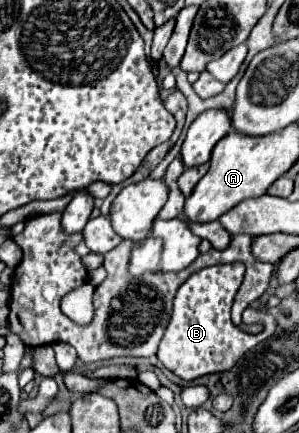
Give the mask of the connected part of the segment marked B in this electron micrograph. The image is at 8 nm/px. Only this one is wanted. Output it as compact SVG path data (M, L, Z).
M241 262L209 266L191 274L179 286L173 300L173 314L161 338L157 358L167 370L171 370L181 380L191 382L205 374L227 372L237 364L237 360L245 352L249 352L259 342L275 334L277 328L275 318L267 310L259 310L259 308L247 308L242 314L242 321L245 325L261 322L265 326L261 334L255 336L245 334L243 330L237 330L237 326L233 326L229 312L231 312L233 298L243 282L243 274L245 274L245 266L241 266Z

